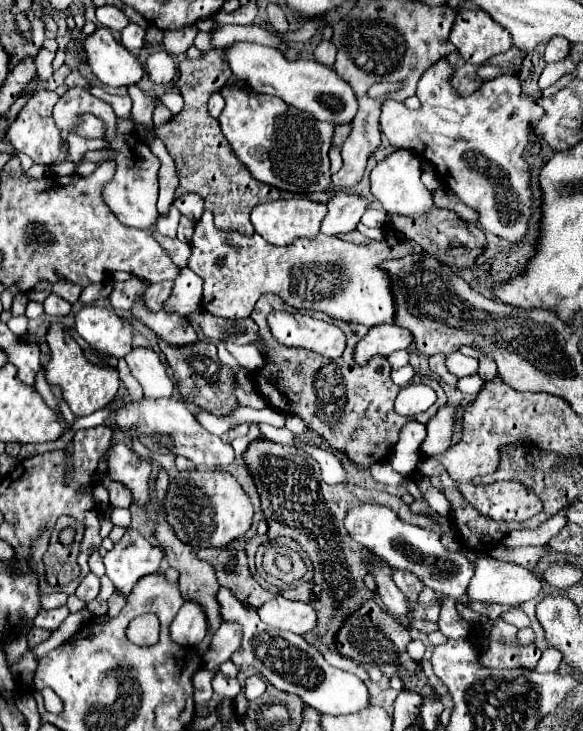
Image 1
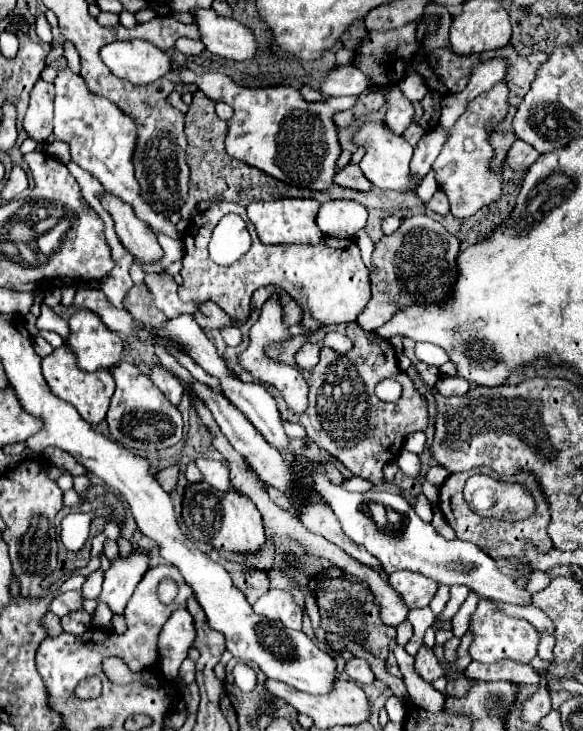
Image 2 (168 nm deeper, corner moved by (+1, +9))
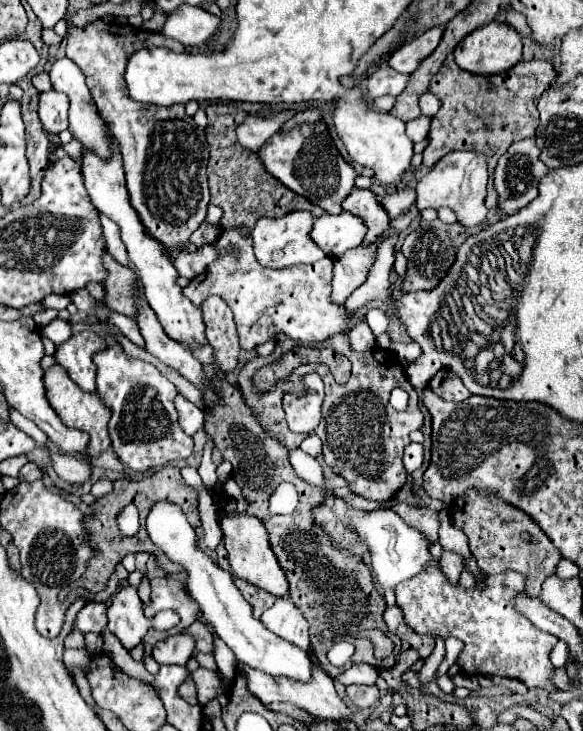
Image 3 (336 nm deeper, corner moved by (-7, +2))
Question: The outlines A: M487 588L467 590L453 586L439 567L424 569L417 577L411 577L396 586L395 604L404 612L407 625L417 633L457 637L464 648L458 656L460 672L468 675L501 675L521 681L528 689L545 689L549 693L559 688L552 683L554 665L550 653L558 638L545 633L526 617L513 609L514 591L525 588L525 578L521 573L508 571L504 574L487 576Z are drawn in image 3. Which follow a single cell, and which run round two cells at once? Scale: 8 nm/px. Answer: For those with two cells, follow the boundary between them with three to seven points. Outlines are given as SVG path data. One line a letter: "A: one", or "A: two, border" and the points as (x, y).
A: one

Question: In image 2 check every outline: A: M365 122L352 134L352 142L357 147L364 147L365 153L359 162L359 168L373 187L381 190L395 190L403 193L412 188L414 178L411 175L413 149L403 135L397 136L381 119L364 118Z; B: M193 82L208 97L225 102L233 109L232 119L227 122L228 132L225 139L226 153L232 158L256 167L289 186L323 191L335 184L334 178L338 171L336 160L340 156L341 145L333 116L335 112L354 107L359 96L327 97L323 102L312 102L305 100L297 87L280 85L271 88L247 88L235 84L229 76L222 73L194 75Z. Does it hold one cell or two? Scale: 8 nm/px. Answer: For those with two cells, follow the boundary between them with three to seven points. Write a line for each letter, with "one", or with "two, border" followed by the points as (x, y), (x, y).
A: one
B: one

